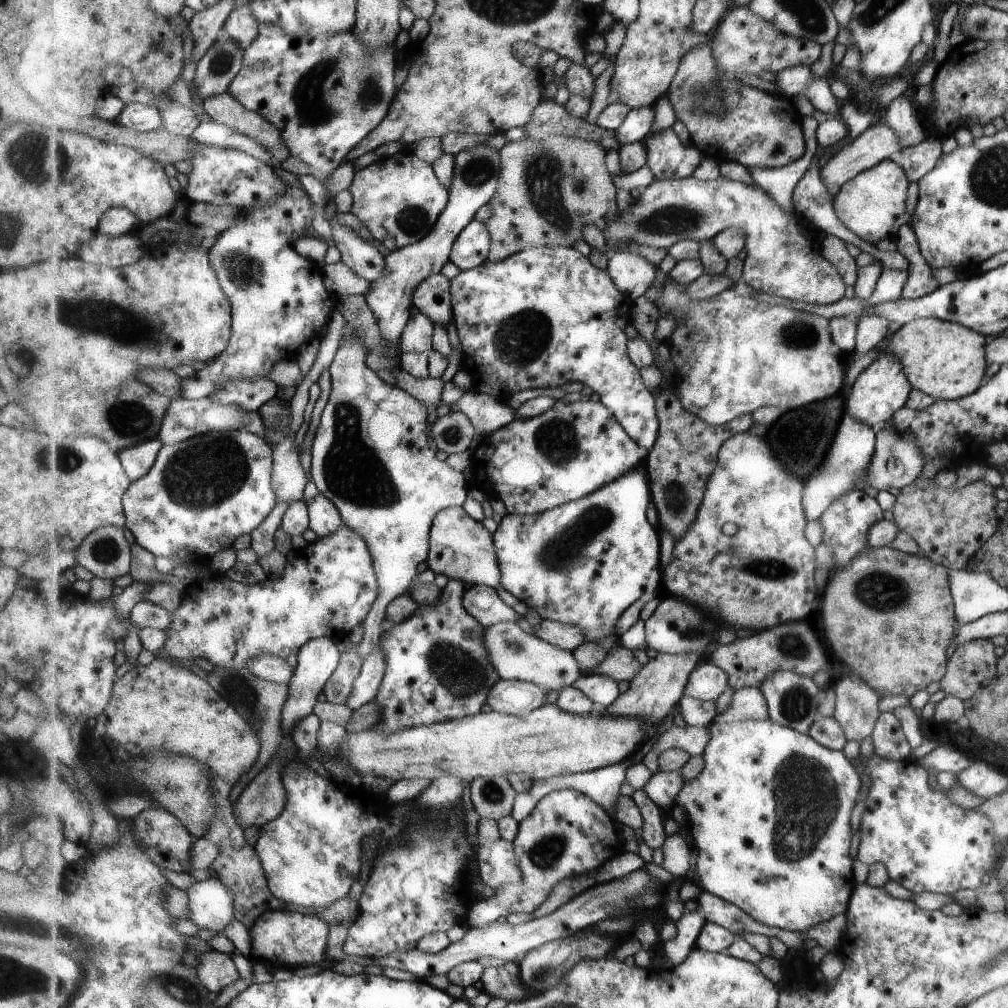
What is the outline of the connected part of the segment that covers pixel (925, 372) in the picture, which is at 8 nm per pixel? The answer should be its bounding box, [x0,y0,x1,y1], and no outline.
[881,318,985,401]

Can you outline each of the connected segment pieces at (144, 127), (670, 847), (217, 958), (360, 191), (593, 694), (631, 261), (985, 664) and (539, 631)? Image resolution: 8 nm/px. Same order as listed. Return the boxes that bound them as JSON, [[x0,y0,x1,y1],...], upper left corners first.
[[116,103,164,133],[660,832,693,879],[197,950,242,993],[349,148,450,251],[571,673,621,708],[608,250,659,302],[938,638,996,700],[533,619,586,652]]

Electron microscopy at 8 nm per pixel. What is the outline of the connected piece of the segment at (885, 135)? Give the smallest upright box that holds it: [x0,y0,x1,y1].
[821,122,902,188]

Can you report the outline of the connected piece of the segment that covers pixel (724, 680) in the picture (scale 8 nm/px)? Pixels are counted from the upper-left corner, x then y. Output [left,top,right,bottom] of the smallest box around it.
[685,659,729,701]

